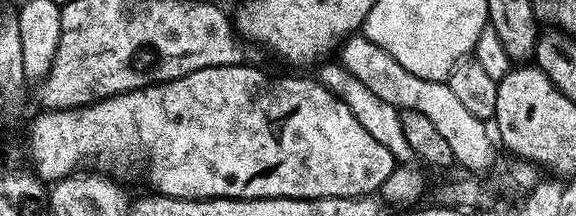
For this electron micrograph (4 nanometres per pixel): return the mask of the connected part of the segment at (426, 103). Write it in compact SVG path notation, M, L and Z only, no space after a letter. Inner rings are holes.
M363 35L347 38L339 46L339 53L339 64L344 65L346 71L350 71L350 75L360 80L369 91L374 91L374 95L380 96L384 102L395 105L399 110L409 109L426 115L426 119L430 119L432 126L442 134L442 139L446 139L452 160L457 166L460 164L464 169L480 173L495 163L497 146L489 126L478 119L478 115L470 115L469 109L454 96L454 91L450 91L447 81L422 79L422 75L413 75L411 71L406 71L406 67L402 67L402 63L398 63L398 59L394 59L394 55L390 55L390 51L382 51L378 43Z

